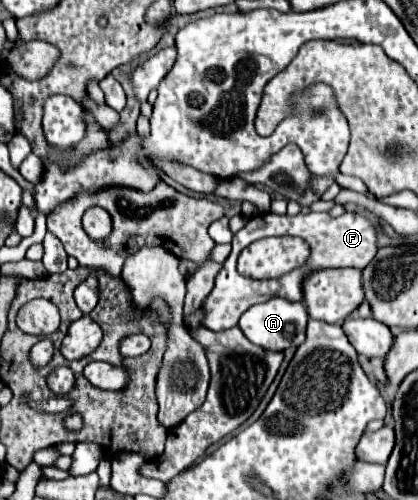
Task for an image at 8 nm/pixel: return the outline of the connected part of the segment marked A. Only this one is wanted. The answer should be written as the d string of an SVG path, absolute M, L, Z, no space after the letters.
M274 297L266 303L260 305L252 305L242 317L238 327L246 333L246 337L258 345L264 347L268 351L284 351L288 347L298 347L304 341L304 331L306 331L306 323L308 323L308 313L304 303L292 303L280 297Z

